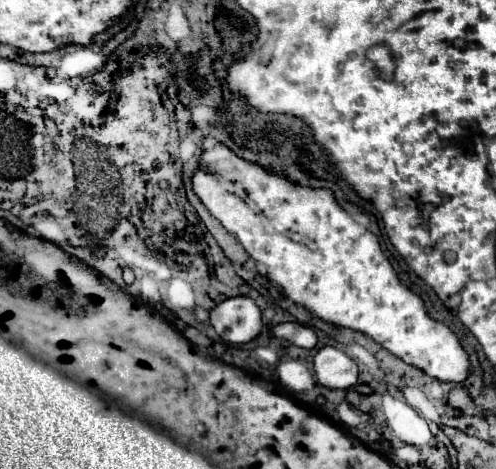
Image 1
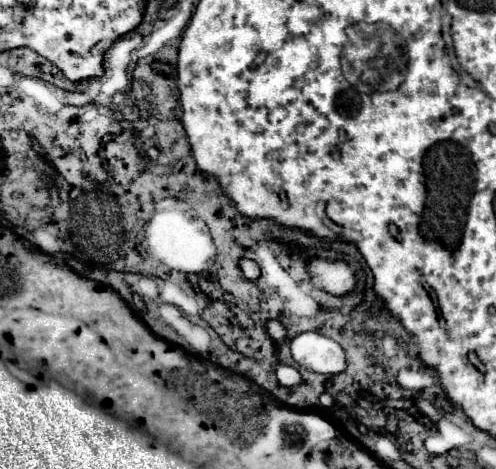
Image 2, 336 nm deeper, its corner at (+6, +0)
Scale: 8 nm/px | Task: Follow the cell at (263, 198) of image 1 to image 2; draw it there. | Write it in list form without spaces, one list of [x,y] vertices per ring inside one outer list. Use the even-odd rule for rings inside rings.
[[[314,257],[306,261],[306,269],[312,275],[316,287],[334,297],[350,295],[356,289],[356,271],[342,259],[328,261],[322,257]]]

